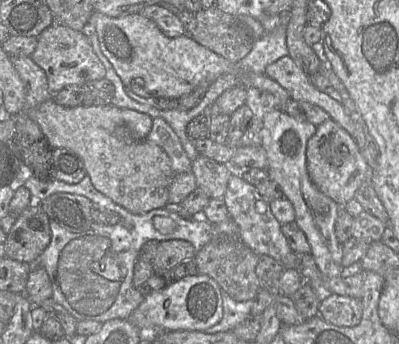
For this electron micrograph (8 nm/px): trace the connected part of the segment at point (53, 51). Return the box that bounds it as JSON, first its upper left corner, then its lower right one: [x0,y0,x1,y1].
[32,22,105,94]

